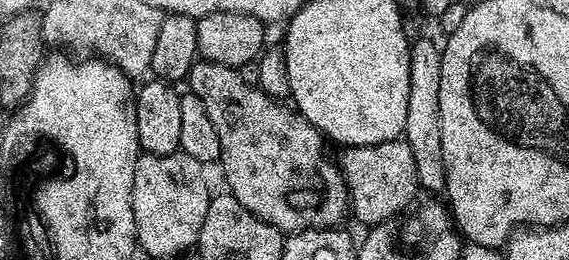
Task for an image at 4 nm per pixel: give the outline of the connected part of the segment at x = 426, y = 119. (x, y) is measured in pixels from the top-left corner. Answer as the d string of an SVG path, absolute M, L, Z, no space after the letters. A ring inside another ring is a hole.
M419 37L410 42L409 59L409 115L405 115L403 137L413 151L413 161L417 163L417 179L420 190L428 189L431 195L439 195L447 188L445 175L445 151L441 151L441 131L439 130L439 108L441 107L441 59L440 46L434 45L427 37Z

